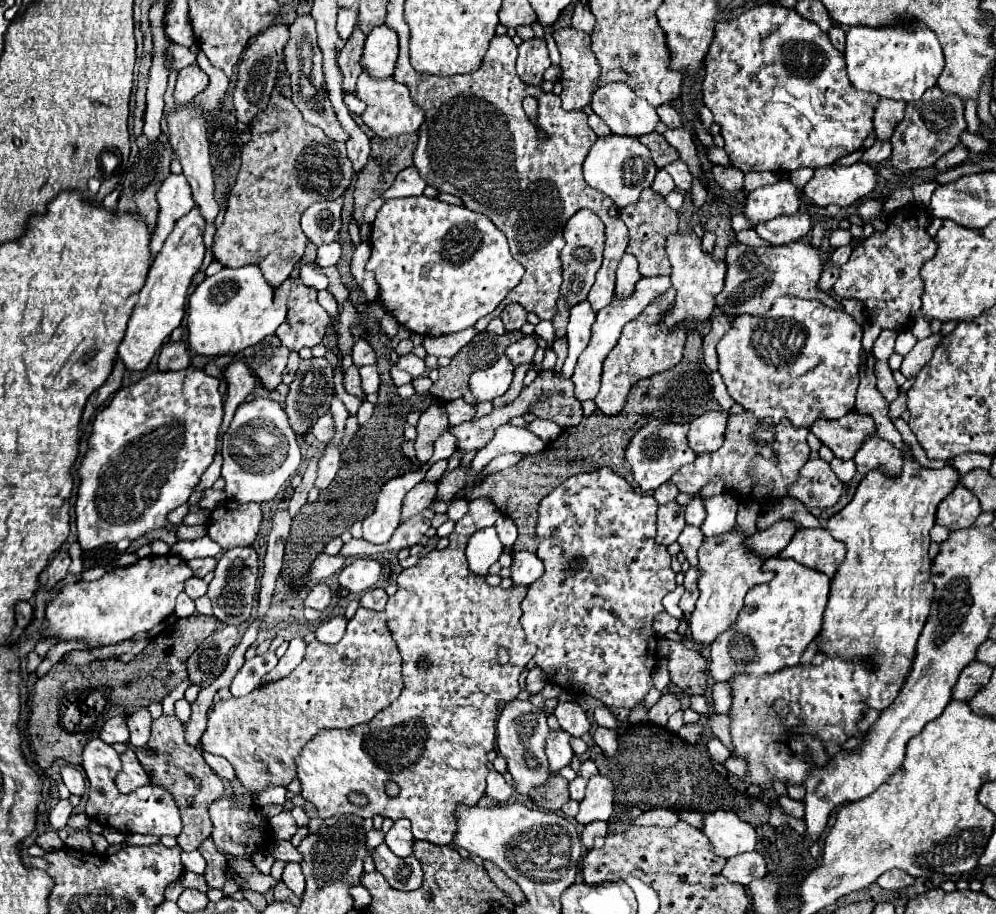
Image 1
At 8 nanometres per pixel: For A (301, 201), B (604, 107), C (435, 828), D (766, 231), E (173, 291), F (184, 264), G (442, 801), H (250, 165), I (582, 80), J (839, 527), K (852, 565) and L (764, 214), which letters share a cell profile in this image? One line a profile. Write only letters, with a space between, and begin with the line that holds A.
A H
B
C G
D
E F
I
J K
L

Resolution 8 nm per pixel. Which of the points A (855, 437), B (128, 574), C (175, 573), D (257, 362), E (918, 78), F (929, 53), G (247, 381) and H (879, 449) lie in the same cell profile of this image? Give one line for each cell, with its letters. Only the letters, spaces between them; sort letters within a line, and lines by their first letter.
A
B C
D
E F
G
H

